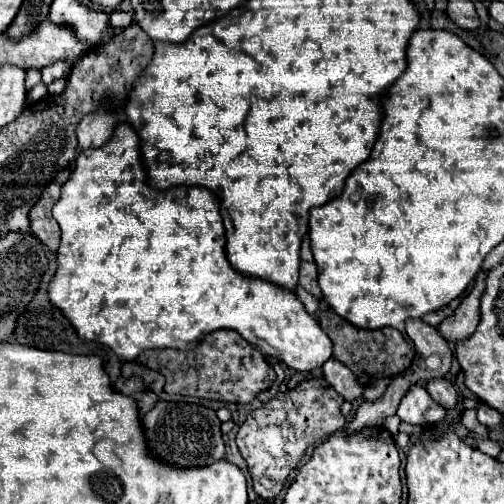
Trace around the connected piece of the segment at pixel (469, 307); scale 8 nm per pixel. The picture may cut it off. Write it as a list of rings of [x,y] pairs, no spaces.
[[[486,270],[478,272],[474,288],[462,300],[462,304],[456,308],[454,316],[446,318],[438,326],[438,330],[442,332],[442,336],[448,342],[458,342],[476,330],[476,326],[480,322],[480,294],[484,294],[484,288],[486,288],[486,274],[488,274]]]

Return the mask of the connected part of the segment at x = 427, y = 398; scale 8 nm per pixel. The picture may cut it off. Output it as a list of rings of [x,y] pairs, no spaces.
[[[414,384],[410,392],[402,398],[396,414],[406,424],[426,427],[443,422],[446,410],[432,400],[432,396],[426,392],[424,386]]]

